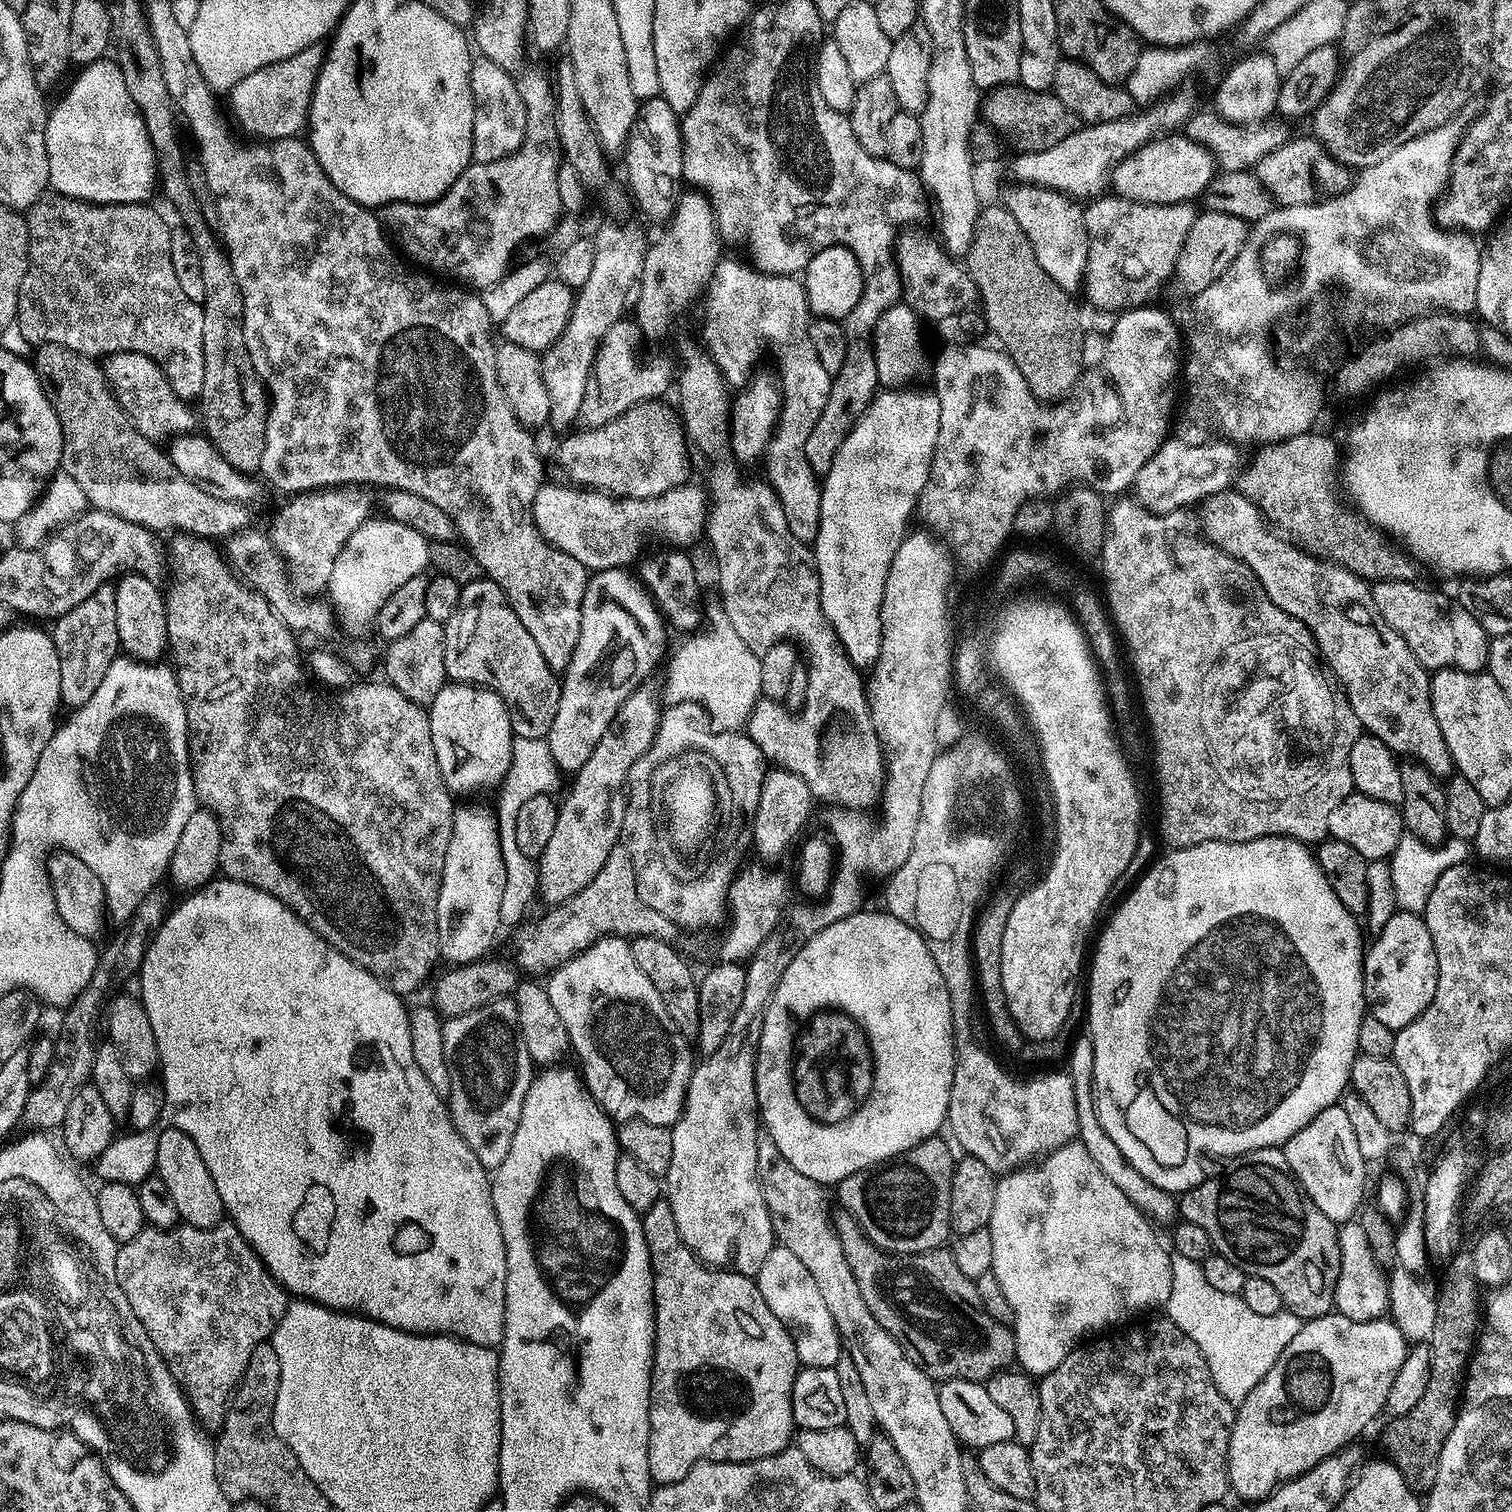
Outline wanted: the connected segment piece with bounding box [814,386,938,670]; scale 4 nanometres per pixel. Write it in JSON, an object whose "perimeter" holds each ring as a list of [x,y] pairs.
{"perimeter":[[[907,386],[877,391],[875,398],[872,399],[872,405],[864,411],[860,421],[850,430],[850,434],[844,439],[842,446],[838,446],[838,454],[834,454],[834,462],[830,466],[830,470],[822,477],[820,521],[818,522],[818,534],[814,541],[816,573],[818,574],[820,597],[822,598],[822,614],[826,614],[837,642],[839,642],[849,662],[857,670],[871,669],[880,653],[880,607],[882,606],[882,594],[886,590],[886,574],[890,574],[890,562],[894,558],[898,546],[904,541],[906,529],[909,527],[909,525],[907,526],[908,519],[911,516],[913,519],[914,513],[917,511],[920,495],[932,469],[932,455],[938,442],[938,398],[935,391],[927,391],[915,392],[914,389],[907,388]]]}

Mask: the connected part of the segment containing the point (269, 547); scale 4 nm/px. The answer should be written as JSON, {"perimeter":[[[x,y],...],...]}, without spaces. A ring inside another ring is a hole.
{"perimeter":[[[247,528],[229,537],[225,544],[224,556],[232,571],[268,602],[293,634],[309,632],[312,636],[328,636],[338,628],[338,617],[327,599],[301,598],[294,591],[294,585],[286,571],[286,562],[271,543],[269,535]]]}

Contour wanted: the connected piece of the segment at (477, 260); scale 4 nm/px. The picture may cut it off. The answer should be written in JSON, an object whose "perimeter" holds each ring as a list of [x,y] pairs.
{"perimeter":[[[540,136],[540,140],[523,137],[522,146],[502,160],[469,164],[468,184],[464,184],[468,196],[464,196],[464,192],[452,196],[452,200],[464,200],[464,208],[452,204],[452,240],[448,240],[452,252],[444,252],[444,256],[420,256],[421,204],[383,204],[375,209],[376,220],[398,245],[399,251],[421,269],[445,281],[483,290],[494,286],[510,271],[514,264],[512,255],[527,240],[546,235],[555,226],[556,219],[562,216],[558,198],[561,163],[560,141],[550,142]]]}

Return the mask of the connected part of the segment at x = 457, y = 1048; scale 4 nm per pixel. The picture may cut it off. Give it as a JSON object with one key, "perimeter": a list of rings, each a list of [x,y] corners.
{"perimeter":[[[515,999],[495,1000],[470,1014],[453,1016],[442,1024],[442,1050],[448,1067],[448,1113],[478,1162],[494,1170],[506,1162],[514,1130],[522,1118],[522,1102],[534,1079],[534,1065],[520,1032]]]}

